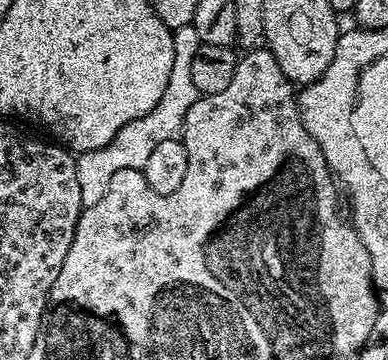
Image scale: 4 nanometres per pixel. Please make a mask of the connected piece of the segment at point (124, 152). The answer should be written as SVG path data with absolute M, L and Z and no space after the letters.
M193 24L174 31L172 72L168 76L168 88L164 88L164 96L160 96L160 104L156 104L152 112L124 124L124 128L120 128L120 132L116 132L116 136L104 148L87 150L77 155L76 181L80 184L83 207L96 204L96 200L100 200L104 192L108 192L108 180L113 174L121 172L123 168L142 170L144 164L148 164L148 155L151 154L152 148L156 148L156 144L181 135L184 116L200 96L198 89L192 84L192 60L201 46L202 41L200 36L196 36Z

